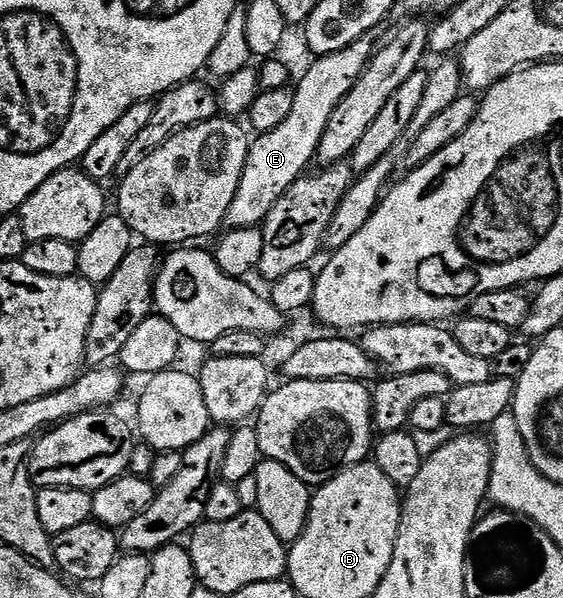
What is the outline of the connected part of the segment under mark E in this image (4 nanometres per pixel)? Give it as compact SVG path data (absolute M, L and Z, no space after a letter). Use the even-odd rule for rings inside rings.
M372 34L364 35L345 49L315 57L313 64L305 70L304 77L295 81L294 107L286 122L274 130L259 133L256 140L249 143L246 166L238 182L238 194L234 194L230 210L226 210L225 229L257 227L258 221L263 222L270 210L274 210L274 202L278 202L278 198L290 190L292 183L309 171L308 163L316 160L316 151L330 114L334 114L338 102L354 90L358 78L372 61L378 47L378 40L374 37ZM252 216L257 216L257 220Z

